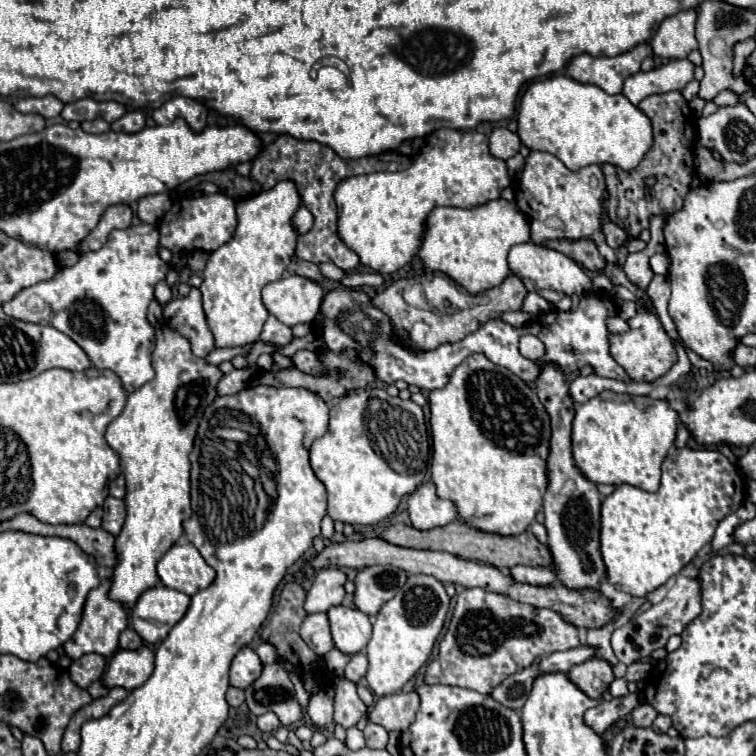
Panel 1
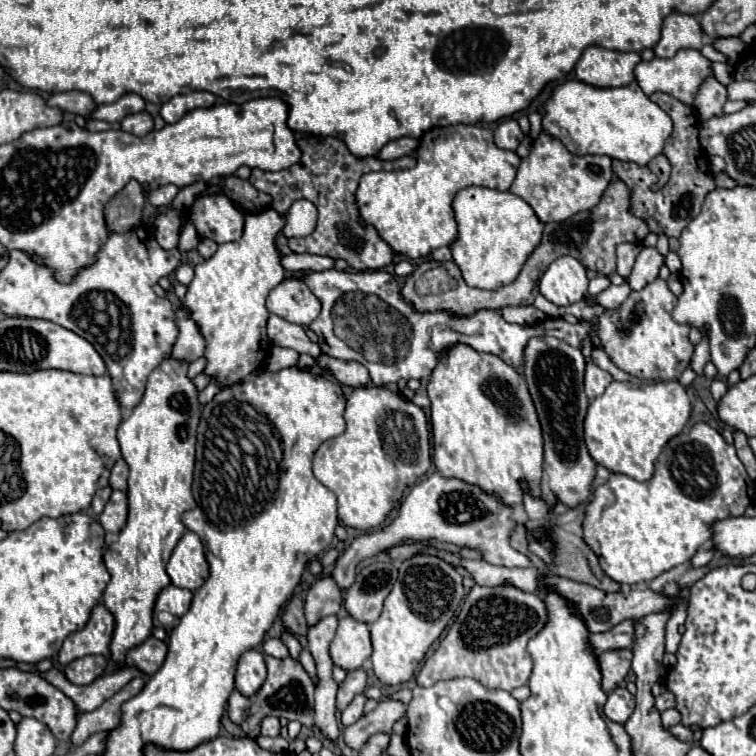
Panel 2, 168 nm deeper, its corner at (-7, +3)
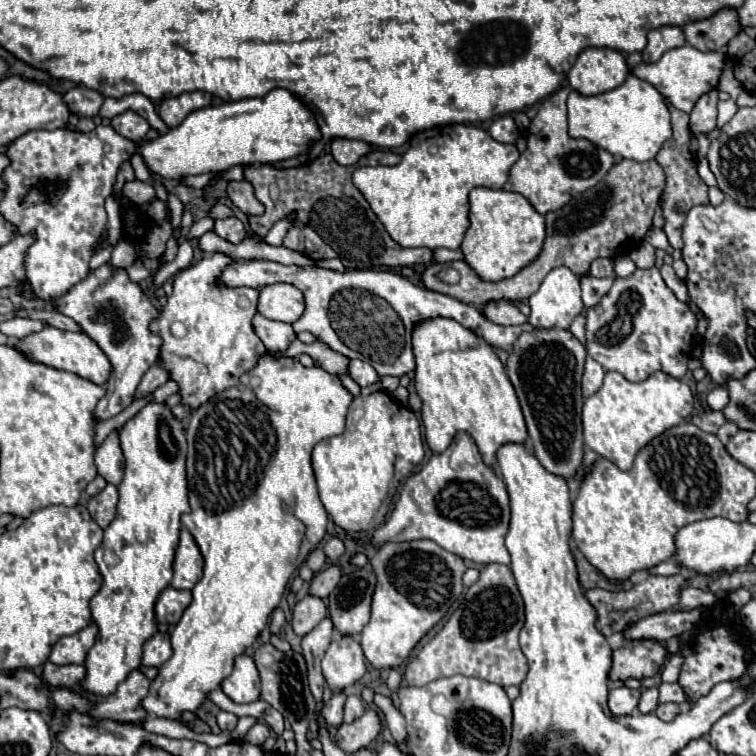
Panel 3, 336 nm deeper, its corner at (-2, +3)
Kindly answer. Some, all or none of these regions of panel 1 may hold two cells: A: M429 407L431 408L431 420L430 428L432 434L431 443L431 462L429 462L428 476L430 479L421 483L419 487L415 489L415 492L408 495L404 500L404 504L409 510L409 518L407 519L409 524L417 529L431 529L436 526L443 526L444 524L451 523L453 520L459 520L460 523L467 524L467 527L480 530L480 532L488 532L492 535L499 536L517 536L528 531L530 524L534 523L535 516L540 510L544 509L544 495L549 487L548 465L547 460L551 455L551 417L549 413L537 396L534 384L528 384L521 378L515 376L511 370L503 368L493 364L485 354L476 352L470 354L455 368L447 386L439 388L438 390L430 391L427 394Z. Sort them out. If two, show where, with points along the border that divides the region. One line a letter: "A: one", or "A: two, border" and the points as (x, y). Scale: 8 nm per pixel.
A: two, border (430, 478), (434, 484), (435, 492), (451, 503), (458, 519)

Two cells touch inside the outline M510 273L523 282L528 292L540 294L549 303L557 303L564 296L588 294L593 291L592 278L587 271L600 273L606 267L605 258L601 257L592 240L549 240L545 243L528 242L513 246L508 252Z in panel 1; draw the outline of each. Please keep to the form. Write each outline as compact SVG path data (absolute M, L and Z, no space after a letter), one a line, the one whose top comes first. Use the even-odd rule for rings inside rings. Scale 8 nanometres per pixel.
M529 239L528 242L517 244L509 250L507 260L510 273L523 282L527 291L540 294L549 303L557 303L564 296L573 293L584 295L593 291L592 278L589 278L582 266L566 254L545 246L544 243L534 244Z
M549 240L545 241L545 246L554 248L562 254L566 254L573 261L577 262L585 271L600 273L606 267L605 258L601 257L598 248L592 240Z

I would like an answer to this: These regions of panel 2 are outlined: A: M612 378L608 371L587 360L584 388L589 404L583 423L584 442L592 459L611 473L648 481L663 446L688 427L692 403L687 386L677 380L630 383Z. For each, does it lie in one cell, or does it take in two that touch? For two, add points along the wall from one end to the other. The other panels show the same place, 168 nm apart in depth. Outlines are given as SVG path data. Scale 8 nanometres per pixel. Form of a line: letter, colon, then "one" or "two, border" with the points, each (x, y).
A: two, border (613, 380), (601, 394), (589, 401)

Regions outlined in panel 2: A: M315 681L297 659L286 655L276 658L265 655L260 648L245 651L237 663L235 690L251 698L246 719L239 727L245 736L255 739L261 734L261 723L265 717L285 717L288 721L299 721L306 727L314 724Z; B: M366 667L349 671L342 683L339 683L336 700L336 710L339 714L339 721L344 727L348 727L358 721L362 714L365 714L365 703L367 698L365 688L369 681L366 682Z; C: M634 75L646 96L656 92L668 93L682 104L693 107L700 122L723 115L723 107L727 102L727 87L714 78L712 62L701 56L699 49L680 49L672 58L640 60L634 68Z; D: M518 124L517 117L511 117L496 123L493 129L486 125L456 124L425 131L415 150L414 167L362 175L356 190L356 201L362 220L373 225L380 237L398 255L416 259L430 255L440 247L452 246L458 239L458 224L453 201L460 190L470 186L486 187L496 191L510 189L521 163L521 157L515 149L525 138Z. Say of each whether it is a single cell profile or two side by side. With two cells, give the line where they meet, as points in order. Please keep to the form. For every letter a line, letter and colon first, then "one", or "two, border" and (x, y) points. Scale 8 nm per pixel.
A: two, border (265, 655), (263, 660), (266, 667), (266, 676), (257, 693), (251, 698)
B: two, border (364, 694), (359, 693), (339, 714)
C: two, border (713, 76), (709, 76), (700, 85), (694, 95), (693, 106)
D: two, border (493, 129), (492, 137), (494, 143), (499, 148), (515, 150)

